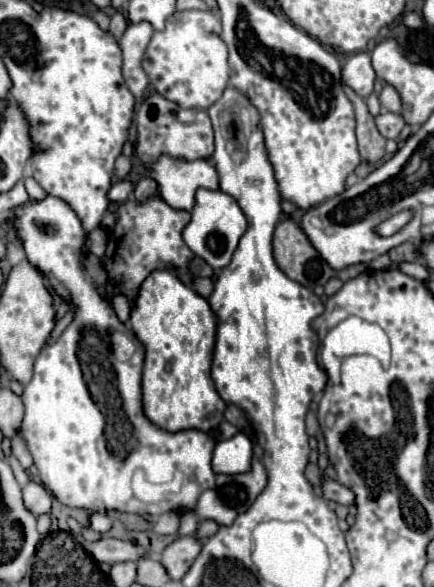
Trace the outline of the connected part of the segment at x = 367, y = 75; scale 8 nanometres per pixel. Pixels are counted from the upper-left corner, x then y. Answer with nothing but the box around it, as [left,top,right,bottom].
[341,53,375,97]

